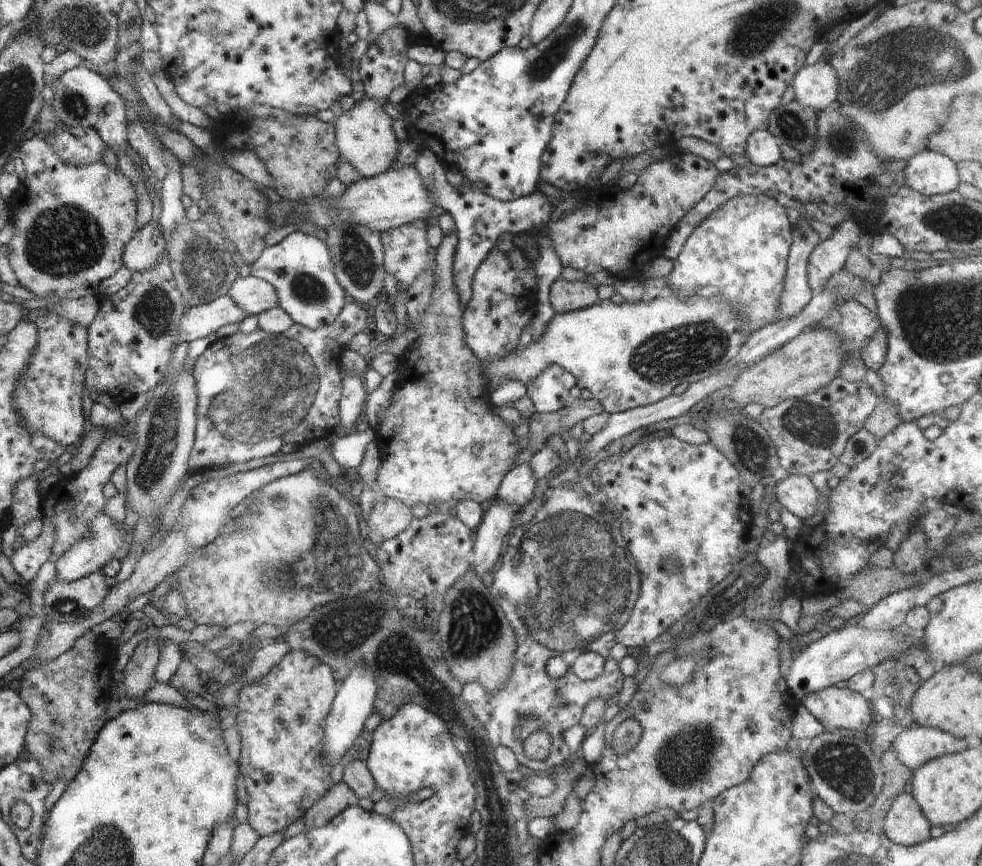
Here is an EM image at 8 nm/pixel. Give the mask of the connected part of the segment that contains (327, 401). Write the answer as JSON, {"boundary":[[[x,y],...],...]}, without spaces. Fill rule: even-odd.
{"boundary":[[[345,303],[342,310],[338,313],[336,320],[332,324],[323,326],[322,328],[311,329],[294,323],[287,331],[280,334],[271,335],[260,328],[248,334],[236,332],[235,334],[219,338],[214,341],[200,356],[196,359],[194,366],[194,378],[196,378],[197,392],[197,409],[195,424],[194,446],[190,451],[189,472],[198,473],[202,470],[210,470],[214,467],[226,466],[226,464],[234,464],[239,462],[248,462],[248,460],[260,460],[263,456],[272,456],[284,444],[294,444],[297,448],[305,446],[319,438],[330,437],[336,426],[341,423],[339,415],[339,400],[342,394],[342,379],[340,374],[341,354],[348,347],[348,342],[356,336],[356,334],[366,330],[367,309],[358,303]]]}

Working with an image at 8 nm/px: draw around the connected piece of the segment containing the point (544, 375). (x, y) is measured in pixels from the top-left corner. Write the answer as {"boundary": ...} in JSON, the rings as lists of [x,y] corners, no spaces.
{"boundary":[[[552,364],[525,385],[536,413],[548,414],[558,412],[571,403],[570,390],[577,384],[576,377],[571,372],[560,365]]]}

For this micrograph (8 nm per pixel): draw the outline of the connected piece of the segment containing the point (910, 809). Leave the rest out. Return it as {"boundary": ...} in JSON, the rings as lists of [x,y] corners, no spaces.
{"boundary":[[[908,793],[899,794],[884,820],[884,834],[896,844],[912,846],[931,838],[931,824],[926,820],[916,799]]]}

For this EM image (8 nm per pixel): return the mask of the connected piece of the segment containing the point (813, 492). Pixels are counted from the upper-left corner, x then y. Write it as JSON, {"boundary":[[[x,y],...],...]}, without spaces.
{"boundary":[[[790,475],[780,480],[776,487],[776,497],[782,507],[798,516],[801,521],[814,516],[818,510],[818,491],[811,477]]]}

